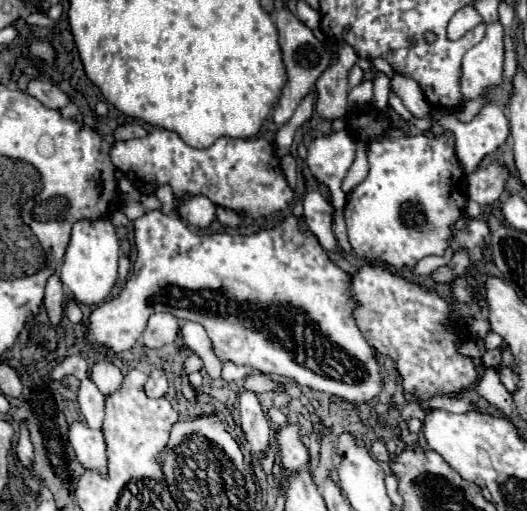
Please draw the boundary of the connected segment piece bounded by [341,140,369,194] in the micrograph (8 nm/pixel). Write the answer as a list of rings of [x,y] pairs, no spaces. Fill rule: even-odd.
[[[357,140],[357,158],[355,158],[355,162],[351,164],[351,168],[349,168],[349,172],[347,172],[345,180],[343,180],[343,186],[341,186],[345,194],[349,194],[349,192],[367,176],[367,172],[369,172],[365,148],[367,148],[367,144],[365,144],[363,140]]]

